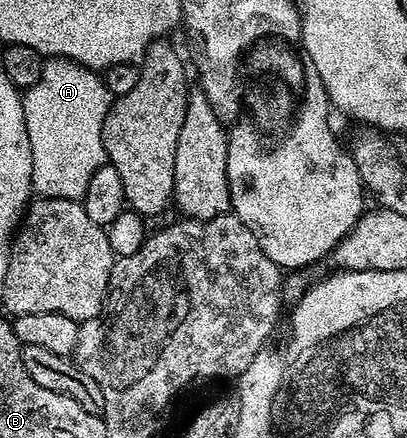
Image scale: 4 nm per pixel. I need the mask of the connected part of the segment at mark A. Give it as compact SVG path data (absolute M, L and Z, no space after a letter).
M61 58L43 63L39 80L22 98L32 146L33 191L39 197L81 201L90 173L107 163L102 127L111 103L105 79L95 69Z

